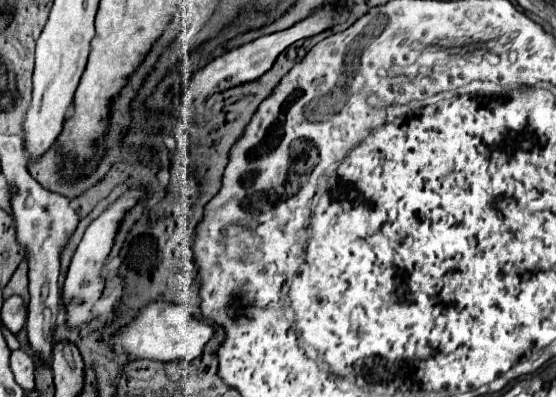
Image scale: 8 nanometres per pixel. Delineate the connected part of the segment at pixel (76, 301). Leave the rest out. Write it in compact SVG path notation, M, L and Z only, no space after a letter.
M132 190L132 192L126 192L122 198L118 198L104 214L100 214L84 232L84 238L82 242L78 244L78 250L72 258L72 264L68 268L68 274L66 274L66 280L64 280L64 306L66 306L66 312L68 312L68 324L70 326L80 326L82 322L88 322L92 318L92 308L94 308L94 302L100 298L100 292L104 288L104 282L102 282L102 266L104 266L104 260L112 248L112 242L114 242L114 234L118 230L118 224L122 222L122 216L124 212L136 204L136 200L140 198L140 190Z

